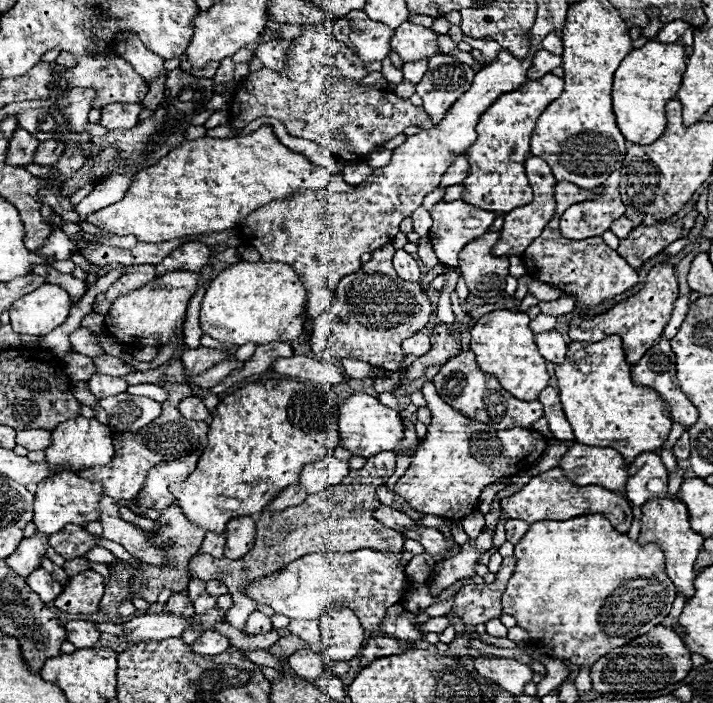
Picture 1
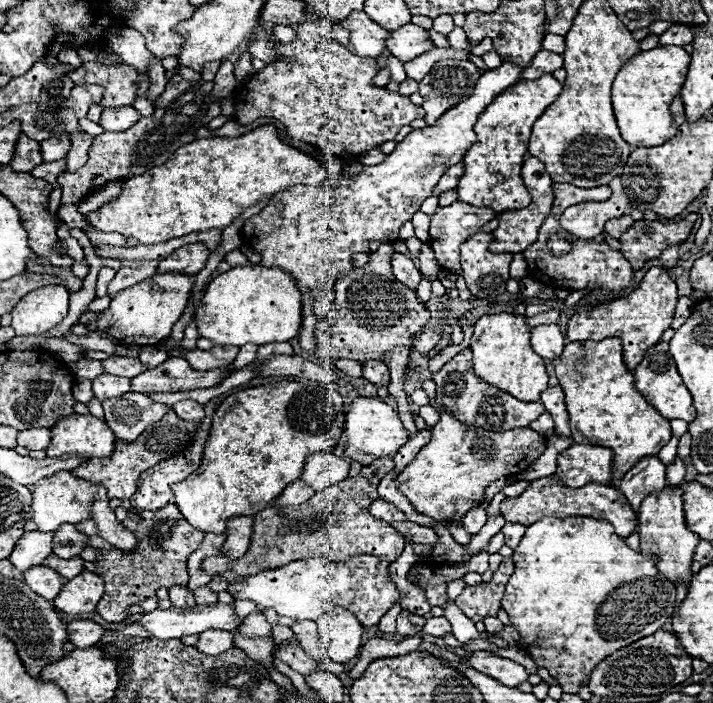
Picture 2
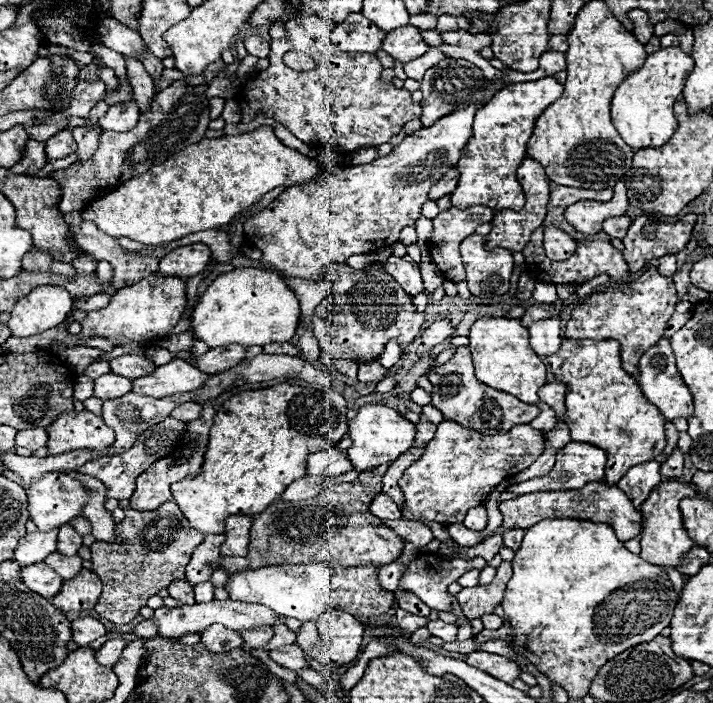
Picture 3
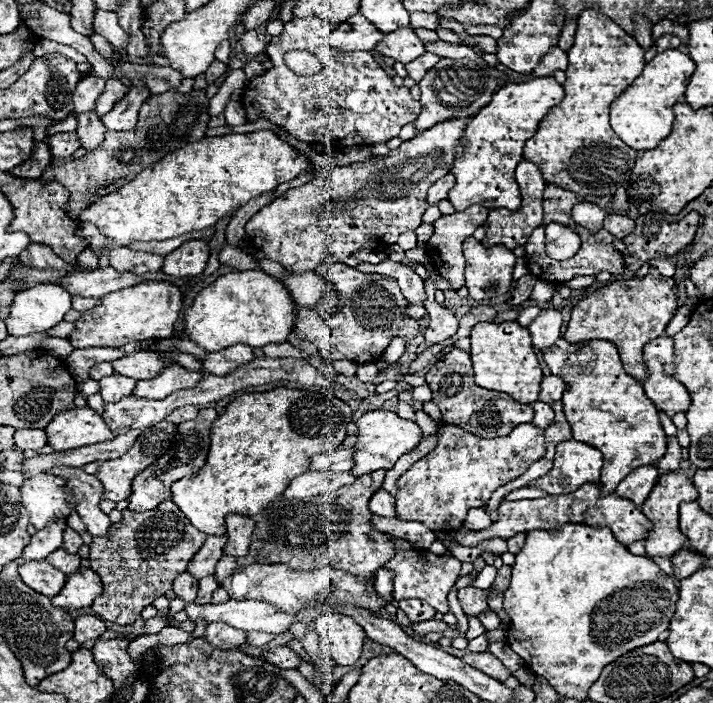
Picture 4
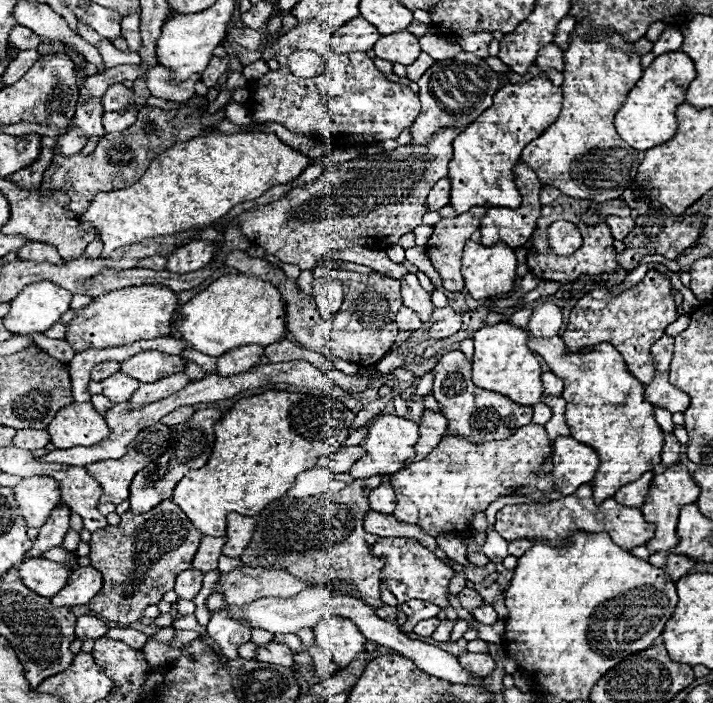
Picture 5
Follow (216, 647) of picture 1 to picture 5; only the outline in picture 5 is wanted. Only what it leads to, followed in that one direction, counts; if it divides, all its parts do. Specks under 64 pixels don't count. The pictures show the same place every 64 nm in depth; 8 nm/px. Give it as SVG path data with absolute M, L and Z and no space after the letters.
M216 612L210 618L206 632L220 646L220 650L226 658L236 658L238 646L250 640L250 628L232 620L226 612Z

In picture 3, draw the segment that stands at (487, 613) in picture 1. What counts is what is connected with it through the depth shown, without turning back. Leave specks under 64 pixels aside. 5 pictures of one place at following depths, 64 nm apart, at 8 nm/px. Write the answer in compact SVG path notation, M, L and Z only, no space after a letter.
M502 562L496 570L496 578L486 586L474 586L474 588L462 588L462 592L456 596L458 604L462 606L462 612L468 620L482 618L484 614L494 614L494 608L502 602L506 582L510 580L510 562Z

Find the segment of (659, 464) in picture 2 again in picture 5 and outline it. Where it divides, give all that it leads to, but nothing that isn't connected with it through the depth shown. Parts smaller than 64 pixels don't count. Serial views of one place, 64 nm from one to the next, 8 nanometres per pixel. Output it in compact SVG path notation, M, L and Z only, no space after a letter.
M644 472L638 480L624 484L614 494L614 500L620 502L620 504L626 504L626 506L632 506L632 508L640 508L644 504L644 498L648 494L648 488L650 488L652 478L654 478L654 472Z

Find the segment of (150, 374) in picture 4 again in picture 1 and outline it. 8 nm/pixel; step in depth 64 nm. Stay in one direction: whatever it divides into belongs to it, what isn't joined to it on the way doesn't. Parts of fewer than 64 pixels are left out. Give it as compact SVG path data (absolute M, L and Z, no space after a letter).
M104 354L104 356L94 356L94 366L98 374L106 374L106 376L122 376L122 374L130 374L134 372L134 368L130 368L122 358Z

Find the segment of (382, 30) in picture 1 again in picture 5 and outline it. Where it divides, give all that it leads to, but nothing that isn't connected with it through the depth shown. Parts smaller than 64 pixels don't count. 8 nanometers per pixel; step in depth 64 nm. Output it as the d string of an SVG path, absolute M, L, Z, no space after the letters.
M352 18L344 26L340 26L330 40L330 46L336 54L346 54L346 52L366 52L372 50L372 46L378 42L382 34L370 26L364 18Z

